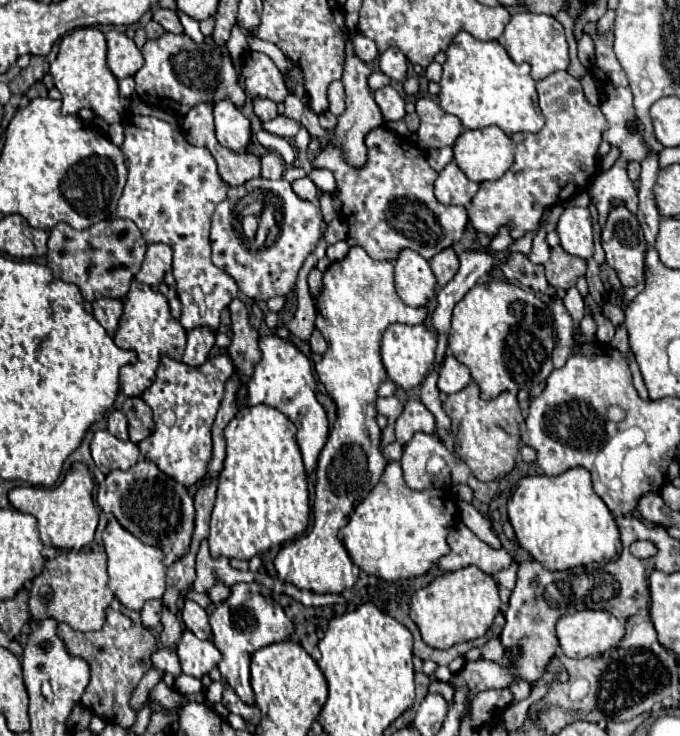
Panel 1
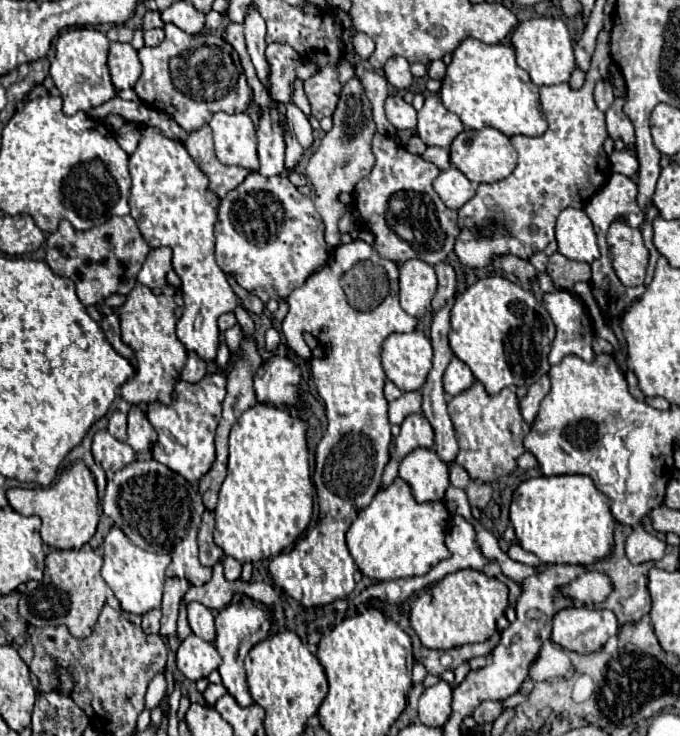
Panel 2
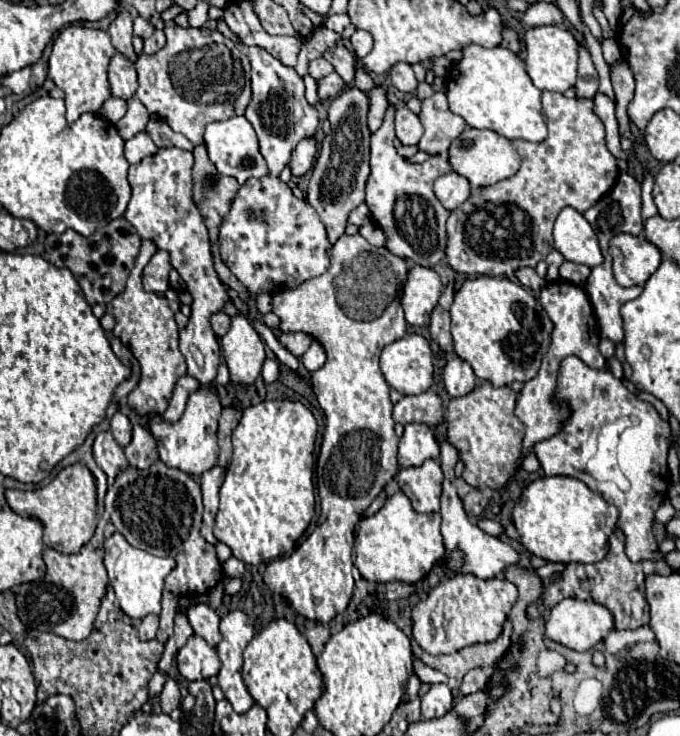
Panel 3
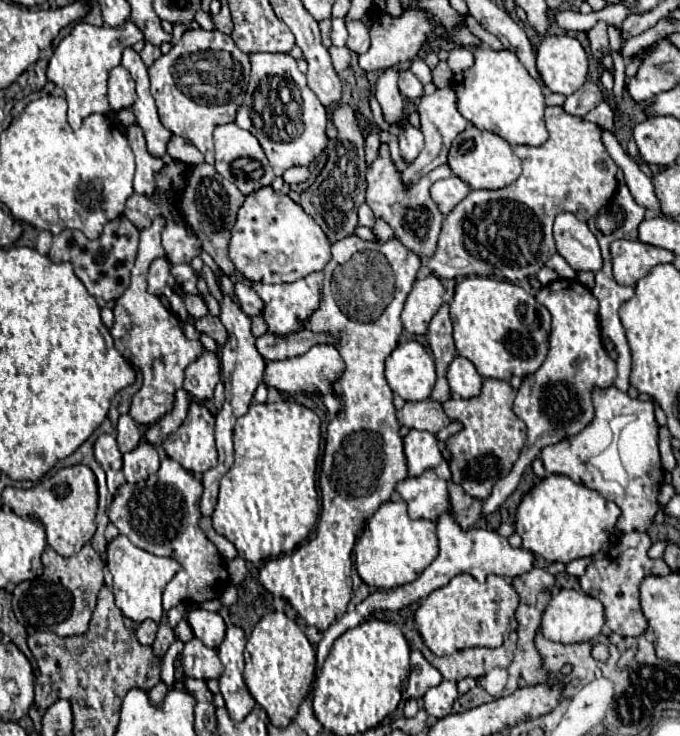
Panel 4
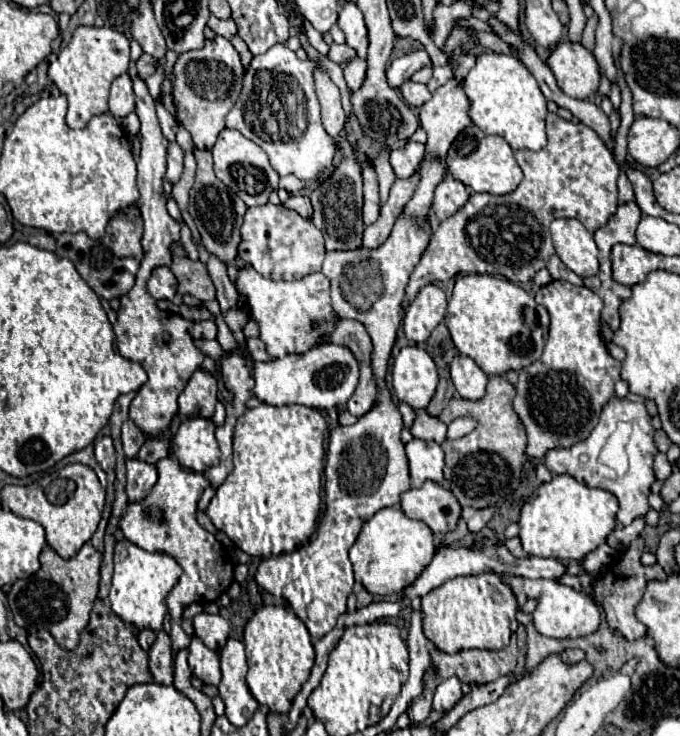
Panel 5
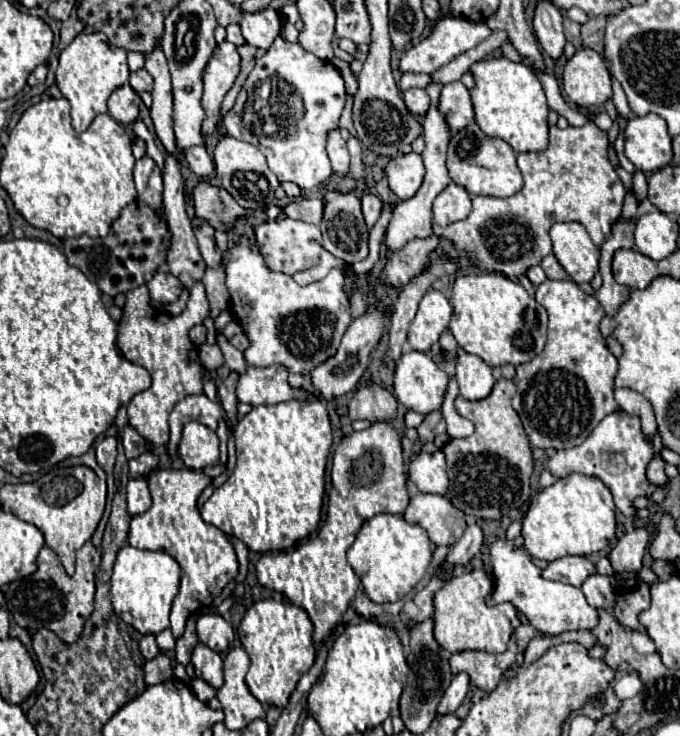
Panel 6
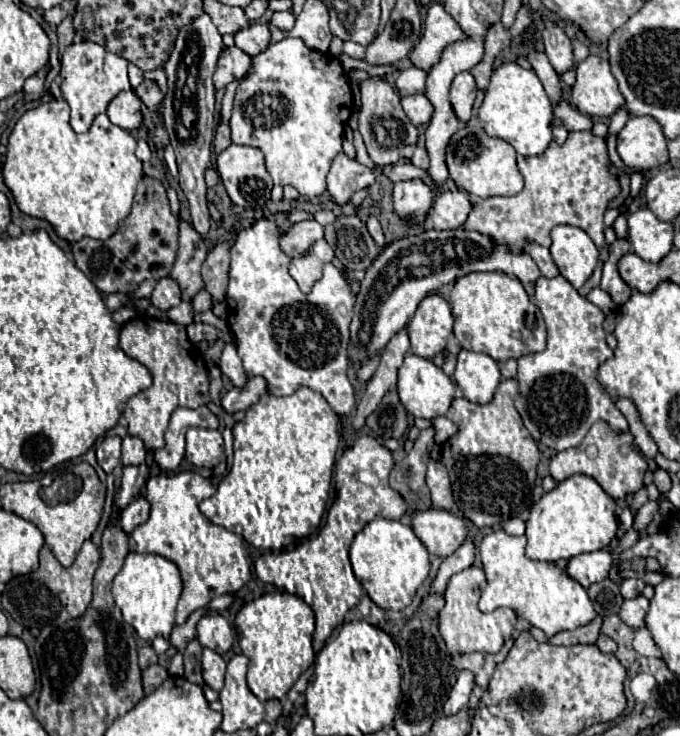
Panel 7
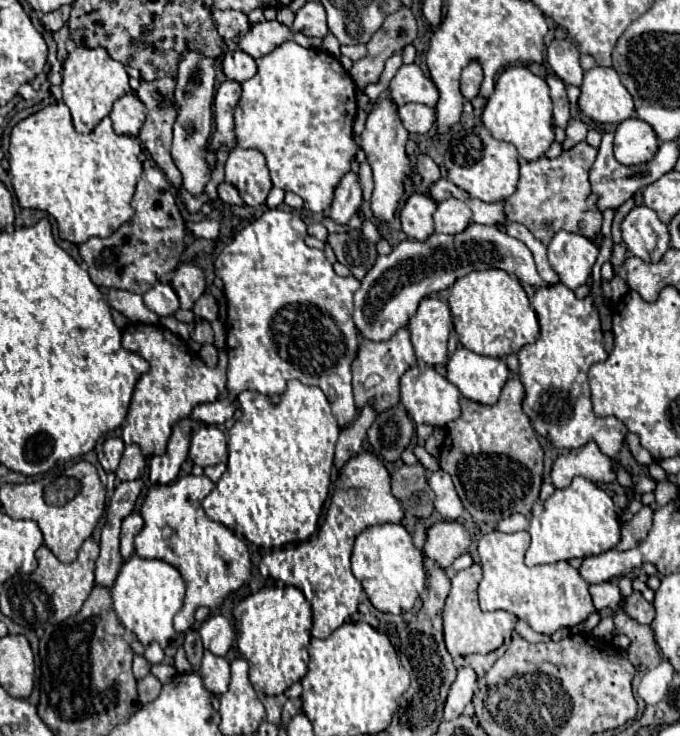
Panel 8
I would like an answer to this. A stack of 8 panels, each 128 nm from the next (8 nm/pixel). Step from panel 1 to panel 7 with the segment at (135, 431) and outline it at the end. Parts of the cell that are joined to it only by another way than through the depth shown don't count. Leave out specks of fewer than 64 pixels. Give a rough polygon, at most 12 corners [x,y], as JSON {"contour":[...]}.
{"contour":[[136,496],[120,514],[120,526],[130,534],[148,520],[148,500]]}

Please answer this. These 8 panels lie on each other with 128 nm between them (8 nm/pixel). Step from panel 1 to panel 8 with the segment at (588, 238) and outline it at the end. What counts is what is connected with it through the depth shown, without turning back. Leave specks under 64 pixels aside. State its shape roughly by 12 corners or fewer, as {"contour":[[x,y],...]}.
{"contour":[[560,230],[548,260],[560,282],[576,290],[590,278],[598,248]]}

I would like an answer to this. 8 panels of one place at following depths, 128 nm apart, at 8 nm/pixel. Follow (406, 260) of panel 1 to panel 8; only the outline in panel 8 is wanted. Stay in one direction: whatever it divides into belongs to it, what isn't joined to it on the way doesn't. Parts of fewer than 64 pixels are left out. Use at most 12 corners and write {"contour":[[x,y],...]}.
{"contour":[[424,298],[408,322],[416,358],[446,364],[452,314]]}

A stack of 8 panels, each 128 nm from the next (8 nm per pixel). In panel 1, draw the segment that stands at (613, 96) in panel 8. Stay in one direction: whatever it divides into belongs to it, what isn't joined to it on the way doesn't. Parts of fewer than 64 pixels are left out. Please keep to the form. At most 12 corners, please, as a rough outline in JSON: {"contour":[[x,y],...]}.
{"contour":[[518,12],[502,46],[542,80],[568,66],[562,24]]}

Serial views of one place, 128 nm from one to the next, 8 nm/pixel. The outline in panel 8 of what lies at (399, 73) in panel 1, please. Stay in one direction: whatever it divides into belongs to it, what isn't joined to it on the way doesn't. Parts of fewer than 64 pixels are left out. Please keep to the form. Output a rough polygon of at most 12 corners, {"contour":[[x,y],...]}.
{"contour":[[404,104],[398,114],[410,134],[428,132],[436,120],[426,104]]}

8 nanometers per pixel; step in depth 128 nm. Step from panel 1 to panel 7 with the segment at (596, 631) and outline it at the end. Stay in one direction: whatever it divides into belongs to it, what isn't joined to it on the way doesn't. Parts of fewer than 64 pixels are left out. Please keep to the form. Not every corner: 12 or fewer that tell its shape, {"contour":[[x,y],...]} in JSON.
{"contour":[[484,536],[480,610],[508,606],[546,636],[596,618],[564,568],[526,536]]}

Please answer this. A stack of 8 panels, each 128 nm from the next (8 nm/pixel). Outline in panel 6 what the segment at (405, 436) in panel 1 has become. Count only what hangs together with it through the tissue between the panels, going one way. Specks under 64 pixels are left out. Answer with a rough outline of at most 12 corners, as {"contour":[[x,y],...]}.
{"contour":[[444,452],[410,454],[408,480],[420,492],[446,494]]}

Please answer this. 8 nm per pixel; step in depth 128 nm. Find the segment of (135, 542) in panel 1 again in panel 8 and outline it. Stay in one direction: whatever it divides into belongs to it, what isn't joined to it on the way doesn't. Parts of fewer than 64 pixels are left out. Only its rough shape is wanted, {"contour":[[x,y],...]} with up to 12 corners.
{"contour":[[134,554],[112,586],[114,612],[144,646],[166,648],[186,584]]}

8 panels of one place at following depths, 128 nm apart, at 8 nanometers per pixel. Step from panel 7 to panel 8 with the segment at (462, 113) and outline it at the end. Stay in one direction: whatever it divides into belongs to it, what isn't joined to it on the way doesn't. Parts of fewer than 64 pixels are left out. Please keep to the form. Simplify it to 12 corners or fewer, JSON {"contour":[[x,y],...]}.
{"contour":[[478,62],[462,70],[460,92],[472,100],[480,92],[482,68]]}

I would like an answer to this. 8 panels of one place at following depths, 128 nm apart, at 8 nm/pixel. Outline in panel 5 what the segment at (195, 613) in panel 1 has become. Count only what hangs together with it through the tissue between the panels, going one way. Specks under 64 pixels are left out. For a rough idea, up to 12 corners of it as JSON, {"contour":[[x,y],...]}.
{"contour":[[220,614],[194,616],[194,632],[206,648],[218,652],[230,638]]}

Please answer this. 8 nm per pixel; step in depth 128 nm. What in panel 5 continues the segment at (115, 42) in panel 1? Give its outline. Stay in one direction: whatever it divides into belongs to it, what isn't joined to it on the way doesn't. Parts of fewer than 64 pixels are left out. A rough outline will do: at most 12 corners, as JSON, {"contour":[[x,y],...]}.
{"contour":[[128,74],[112,82],[110,112],[118,118],[134,112]]}

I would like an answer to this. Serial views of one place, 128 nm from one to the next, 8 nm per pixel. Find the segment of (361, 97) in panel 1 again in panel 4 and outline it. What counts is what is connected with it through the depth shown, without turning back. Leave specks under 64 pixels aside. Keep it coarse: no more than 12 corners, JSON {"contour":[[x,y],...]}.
{"contour":[[332,108],[338,136],[300,206],[330,242],[354,234],[366,194],[358,114]]}

